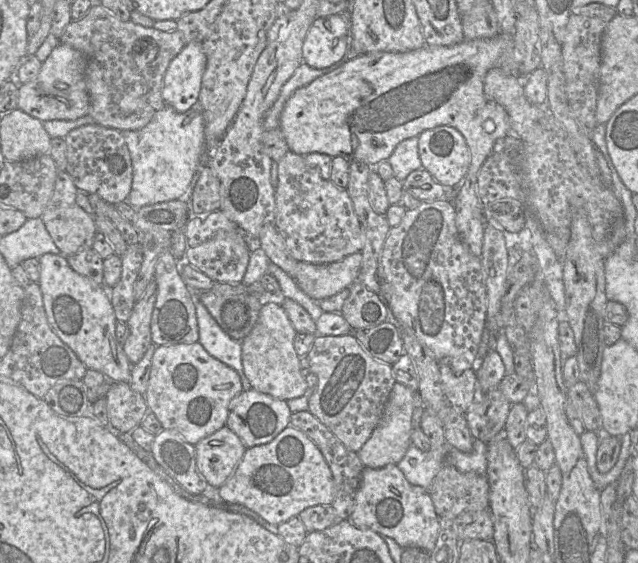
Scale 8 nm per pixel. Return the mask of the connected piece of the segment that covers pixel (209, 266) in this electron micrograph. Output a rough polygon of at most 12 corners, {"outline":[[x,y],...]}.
{"outline":[[218,231],[185,262],[220,283],[241,283],[242,234]]}

